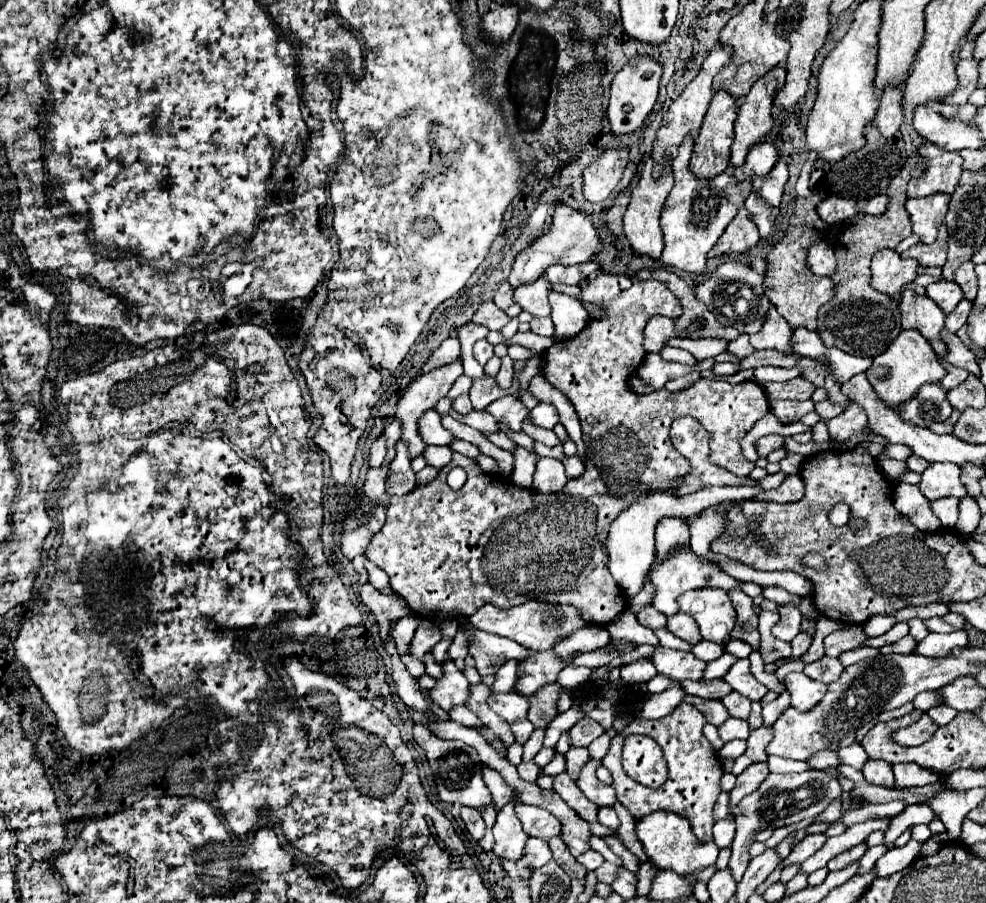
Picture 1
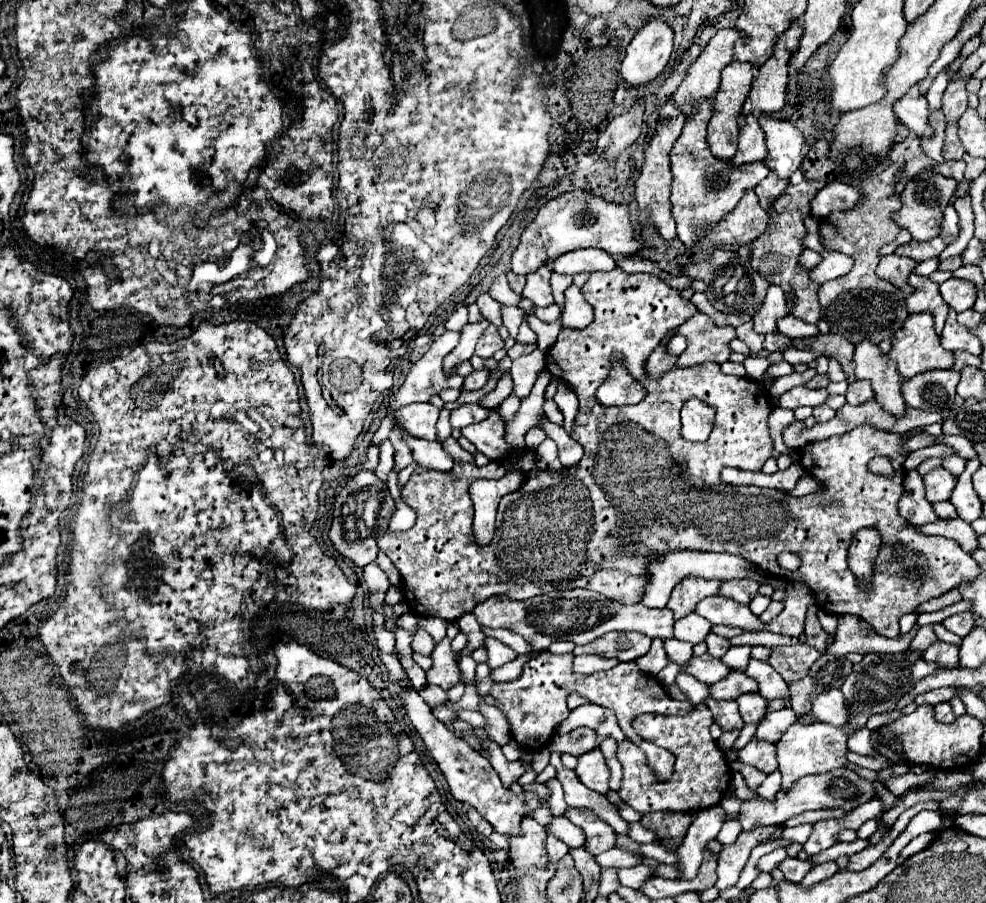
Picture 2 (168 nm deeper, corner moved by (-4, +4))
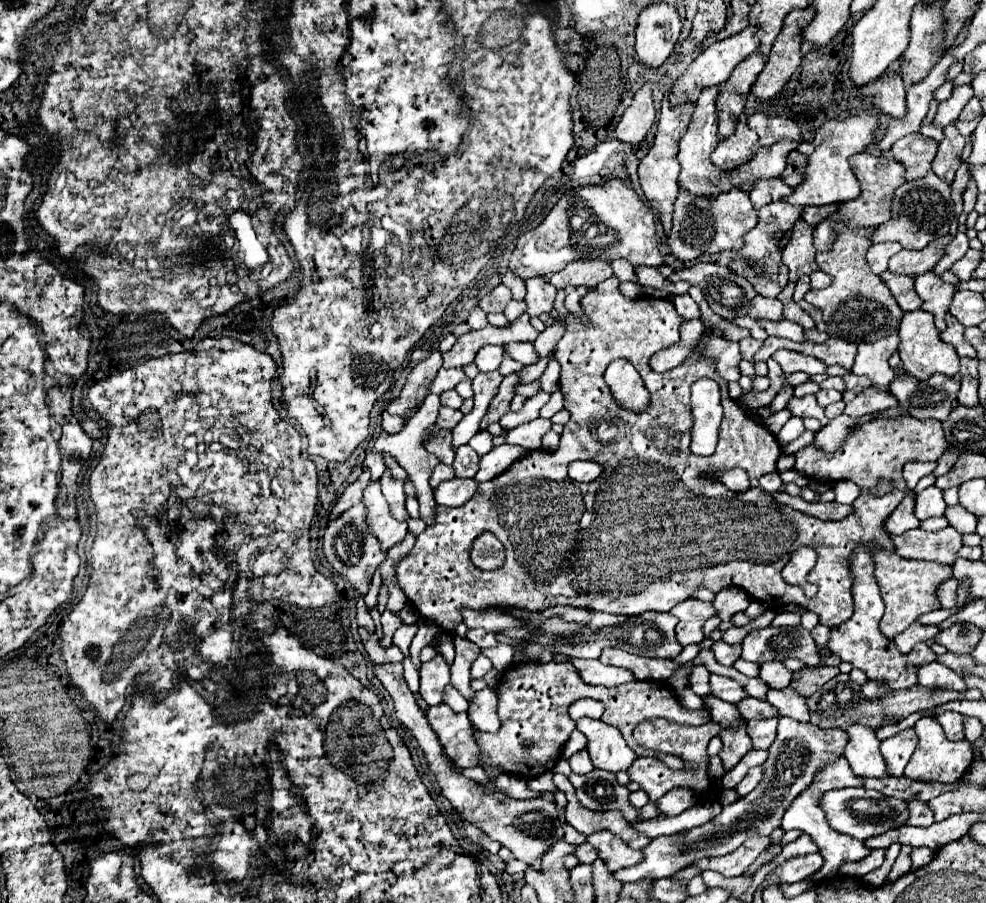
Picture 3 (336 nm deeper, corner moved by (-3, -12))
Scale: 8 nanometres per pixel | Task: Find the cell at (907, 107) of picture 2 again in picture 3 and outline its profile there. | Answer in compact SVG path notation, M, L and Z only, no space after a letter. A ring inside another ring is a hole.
M887 70L881 78L857 90L857 96L865 98L871 106L893 118L905 116L905 84L897 72Z

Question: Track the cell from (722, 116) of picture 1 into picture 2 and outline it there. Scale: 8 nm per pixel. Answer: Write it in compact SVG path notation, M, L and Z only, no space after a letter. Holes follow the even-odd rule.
M730 62L722 70L722 82L714 96L714 114L708 122L708 146L714 158L722 162L730 162L736 154L736 142L738 142L738 118L742 112L742 104L750 94L752 84L752 64L748 62Z

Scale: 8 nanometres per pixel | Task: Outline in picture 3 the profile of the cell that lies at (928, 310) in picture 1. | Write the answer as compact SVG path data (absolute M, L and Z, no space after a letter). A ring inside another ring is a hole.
M929 270L929 272L923 272L923 274L915 276L915 290L917 290L919 298L923 300L921 310L931 312L935 316L937 330L943 332L943 328L945 328L945 312L949 310L951 298L957 292L957 288L953 284L943 282L939 274Z

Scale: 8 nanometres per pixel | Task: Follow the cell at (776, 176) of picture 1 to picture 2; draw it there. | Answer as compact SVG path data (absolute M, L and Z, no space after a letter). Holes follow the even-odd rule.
M770 116L758 118L762 130L766 132L768 158L764 164L782 180L788 180L802 164L804 138L798 128L788 120L774 120Z

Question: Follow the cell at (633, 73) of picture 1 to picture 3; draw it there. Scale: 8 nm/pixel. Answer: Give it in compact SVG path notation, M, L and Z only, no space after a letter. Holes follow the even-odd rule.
M665 2L649 4L637 18L637 58L651 68L661 66L673 52L681 32L681 16Z

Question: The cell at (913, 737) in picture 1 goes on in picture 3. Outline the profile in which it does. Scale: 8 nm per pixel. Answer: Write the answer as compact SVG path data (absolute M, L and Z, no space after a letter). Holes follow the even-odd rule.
M945 712L945 714L939 714L935 716L939 720L939 724L943 726L945 730L945 736L949 740L963 740L965 738L965 728L963 728L963 722L965 722L965 716L961 716L959 712Z

